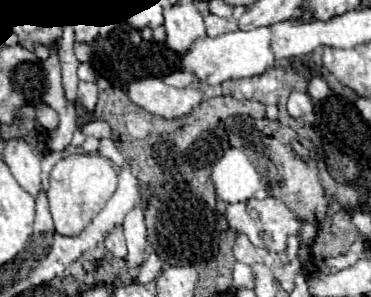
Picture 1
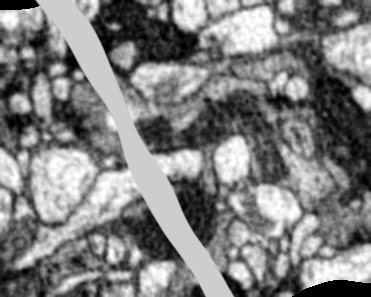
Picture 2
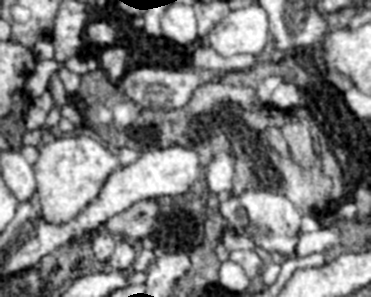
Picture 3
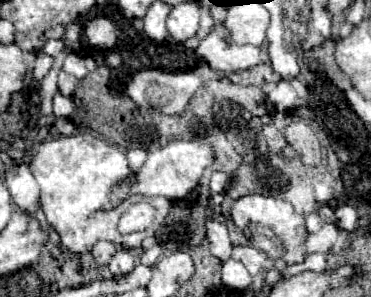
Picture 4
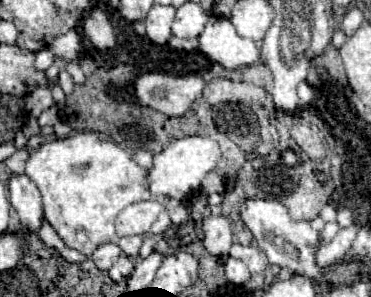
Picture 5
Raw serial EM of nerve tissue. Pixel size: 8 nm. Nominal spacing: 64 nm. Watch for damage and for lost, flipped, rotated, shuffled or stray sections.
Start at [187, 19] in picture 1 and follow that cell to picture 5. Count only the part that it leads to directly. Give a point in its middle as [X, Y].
[190, 21]

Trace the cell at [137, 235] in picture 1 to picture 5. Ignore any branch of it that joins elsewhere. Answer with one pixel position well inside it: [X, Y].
[120, 271]

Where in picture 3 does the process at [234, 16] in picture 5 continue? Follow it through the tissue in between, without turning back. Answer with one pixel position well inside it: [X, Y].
[244, 31]

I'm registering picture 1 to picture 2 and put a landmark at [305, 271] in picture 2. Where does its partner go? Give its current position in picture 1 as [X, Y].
[311, 287]

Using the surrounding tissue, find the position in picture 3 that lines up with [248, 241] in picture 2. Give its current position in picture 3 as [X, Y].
[238, 247]

